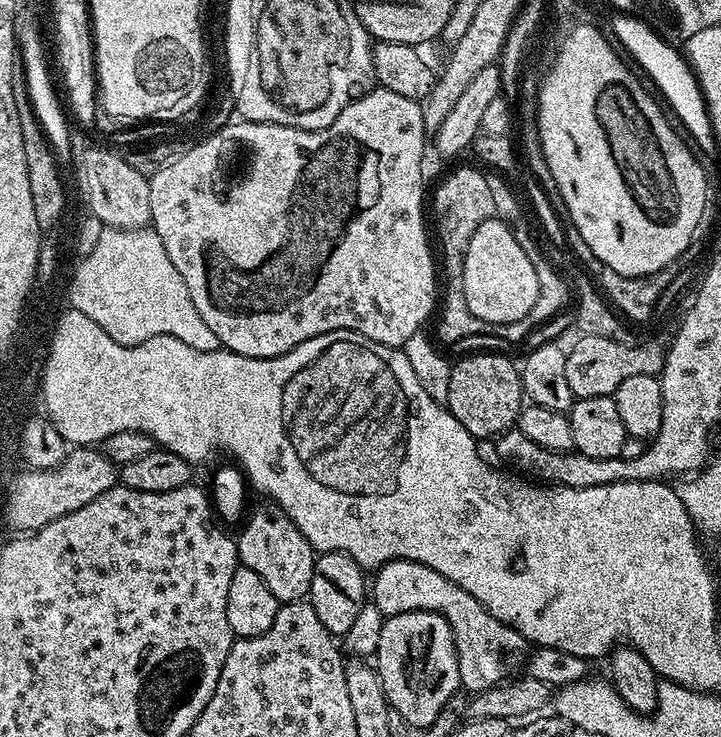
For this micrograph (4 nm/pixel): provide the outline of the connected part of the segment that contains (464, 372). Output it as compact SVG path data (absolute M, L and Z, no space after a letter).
M477 352L475 355L461 355L452 364L446 407L477 441L484 442L487 436L495 438L500 433L509 431L519 421L520 410L526 403L524 388L520 384L519 367L515 363L512 365L507 359L507 355L498 352Z

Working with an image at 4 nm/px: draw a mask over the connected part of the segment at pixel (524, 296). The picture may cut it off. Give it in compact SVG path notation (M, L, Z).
M497 218L482 222L482 226L474 230L474 238L470 238L470 250L466 250L464 263L464 293L470 314L491 324L518 322L530 313L538 292L534 265L508 225Z

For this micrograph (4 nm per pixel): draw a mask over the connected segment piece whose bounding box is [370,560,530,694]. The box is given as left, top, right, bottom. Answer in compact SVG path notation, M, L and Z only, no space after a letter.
M391 560L375 569L370 580L370 600L384 617L397 616L403 612L437 612L448 620L458 658L460 687L470 694L492 688L494 685L515 677L525 667L530 645L522 634L506 626L474 594L462 590L450 578L442 578L438 570L422 566L422 562Z

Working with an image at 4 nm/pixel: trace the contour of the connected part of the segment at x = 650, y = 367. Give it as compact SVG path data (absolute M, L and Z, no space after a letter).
M584 336L575 351L566 358L566 378L570 382L573 397L594 398L595 396L612 396L622 386L626 378L634 374L656 376L664 368L665 345L660 344L623 344L610 338Z

